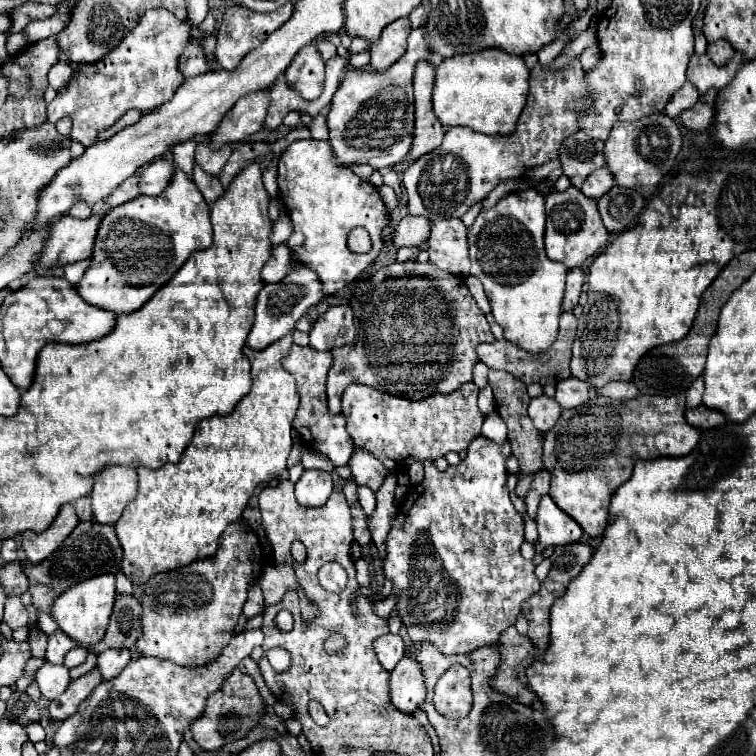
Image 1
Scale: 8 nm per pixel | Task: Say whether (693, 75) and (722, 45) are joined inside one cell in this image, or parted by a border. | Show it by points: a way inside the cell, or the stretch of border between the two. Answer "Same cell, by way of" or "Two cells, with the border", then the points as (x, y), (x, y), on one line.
Two cells, with the border (707, 54), (716, 66), (725, 67), (726, 64), (730, 63), (730, 60), (733, 60), (735, 53)

